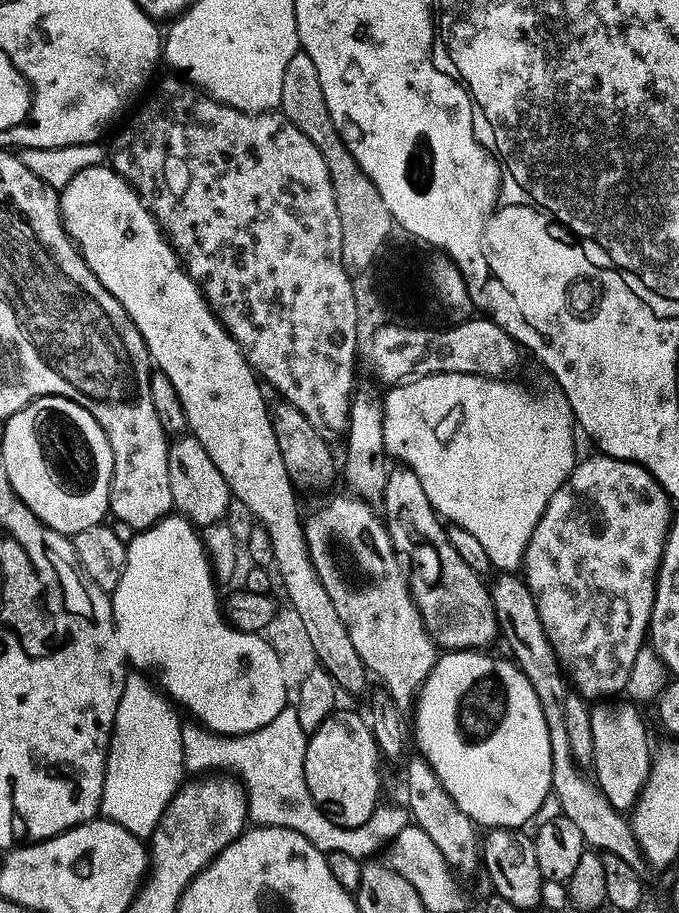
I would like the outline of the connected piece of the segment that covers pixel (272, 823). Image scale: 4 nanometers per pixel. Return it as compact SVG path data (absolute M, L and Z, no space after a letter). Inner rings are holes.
M295 707L285 708L274 722L270 722L270 726L245 736L219 736L201 725L189 725L183 727L185 771L193 776L221 772L239 780L248 798L248 814L253 825L294 830L320 852L346 854L361 862L383 853L395 842L398 834L407 832L410 827L407 807L395 808L388 803L376 809L366 826L343 828L330 822L306 786L306 750L310 736L302 730Z

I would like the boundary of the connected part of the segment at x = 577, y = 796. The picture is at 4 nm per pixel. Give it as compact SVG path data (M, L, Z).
M500 574L497 577L496 585L493 583L490 588L494 614L500 623L503 643L508 643L508 648L512 651L511 659L522 670L522 674L530 678L534 694L538 694L538 702L542 702L542 714L546 714L552 747L552 790L554 800L560 803L559 811L570 818L570 822L574 822L578 830L582 830L582 838L589 849L601 854L614 854L622 858L622 862L634 866L636 872L643 873L646 868L644 852L638 846L638 838L631 823L626 819L625 813L610 806L610 802L589 777L589 781L584 777L585 769L574 758L574 750L570 750L570 730L566 730L566 698L570 695L570 684L542 626L534 594L519 575Z

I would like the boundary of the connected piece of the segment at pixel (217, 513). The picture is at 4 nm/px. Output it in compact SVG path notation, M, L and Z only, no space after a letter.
M194 436L186 437L175 439L168 452L173 507L197 528L205 530L212 525L219 525L227 517L233 498L232 487L223 478L222 472L214 465L202 444Z

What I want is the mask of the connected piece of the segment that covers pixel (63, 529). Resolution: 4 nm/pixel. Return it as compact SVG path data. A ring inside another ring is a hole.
M47 396L41 400L35 400L30 407L23 408L22 411L18 414L14 414L6 421L6 438L2 442L2 448L4 448L2 462L6 466L6 474L10 478L10 486L14 490L14 494L18 494L18 498L22 498L22 502L26 502L26 506L29 510L50 530L54 530L58 534L62 534L69 538L75 538L78 534L82 534L82 530L101 527L101 525L107 521L104 519L109 519L112 506L114 454L112 453L110 442L102 430L102 426L98 426L98 422L94 418L94 414L90 414L90 410L86 410L82 406L78 406L74 402L70 402L61 396Z

